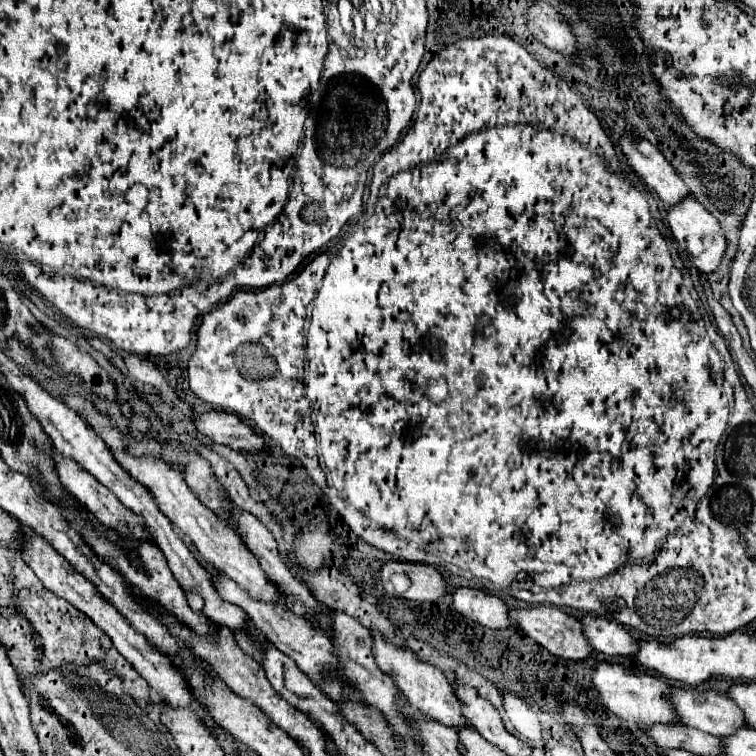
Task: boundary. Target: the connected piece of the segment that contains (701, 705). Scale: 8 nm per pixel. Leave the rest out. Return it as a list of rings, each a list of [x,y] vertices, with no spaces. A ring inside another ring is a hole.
[[[676,689],[670,695],[674,707],[684,725],[700,729],[716,737],[730,737],[738,729],[746,727],[744,711],[728,697],[718,695],[716,691],[698,691],[698,689]]]

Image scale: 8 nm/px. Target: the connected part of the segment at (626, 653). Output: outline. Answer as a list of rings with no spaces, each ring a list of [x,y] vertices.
[[[584,615],[584,633],[590,639],[590,645],[604,655],[610,657],[628,657],[636,659],[638,653],[638,639],[628,633],[616,621],[608,621],[594,615]]]

